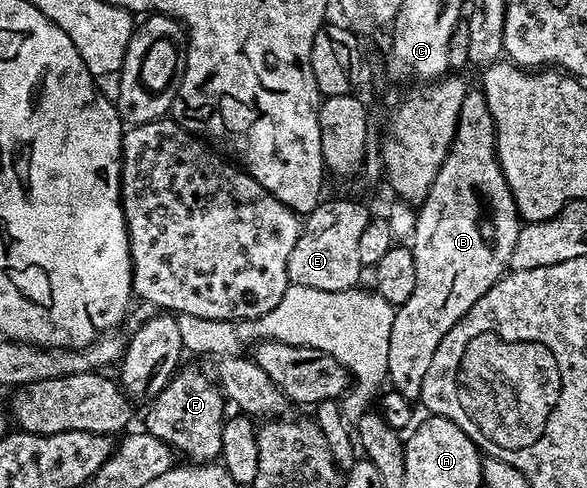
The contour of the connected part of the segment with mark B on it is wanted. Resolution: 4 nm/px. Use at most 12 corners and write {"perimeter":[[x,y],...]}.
{"perimeter":[[466,92],[417,209],[415,291],[388,384],[421,396],[435,347],[509,269],[523,222],[493,116]]}

